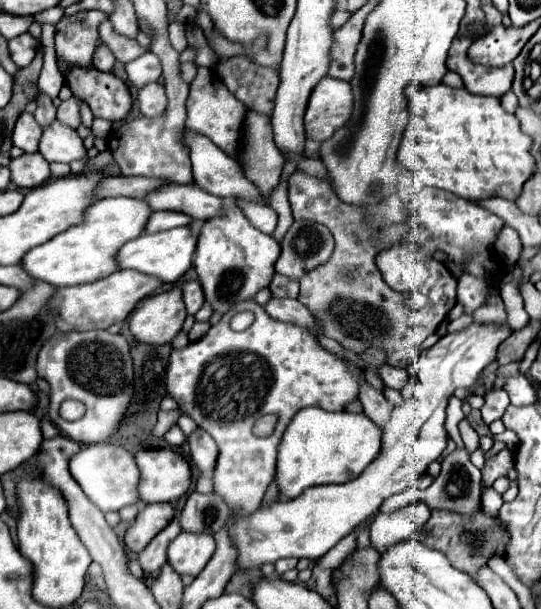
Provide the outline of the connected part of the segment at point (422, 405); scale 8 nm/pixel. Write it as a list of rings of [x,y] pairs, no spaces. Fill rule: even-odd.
[[[472,323],[468,329],[448,333],[436,345],[422,351],[420,371],[402,389],[404,403],[394,407],[392,419],[384,427],[382,449],[364,473],[342,485],[320,485],[306,489],[292,501],[278,501],[270,507],[260,507],[252,515],[238,517],[228,527],[232,543],[238,547],[236,565],[240,571],[260,569],[264,563],[276,563],[282,557],[320,559],[358,523],[374,515],[382,501],[404,491],[418,479],[428,463],[436,461],[446,449],[446,405],[456,387],[472,387],[480,371],[494,361],[498,345],[512,333],[508,325],[488,327]]]

